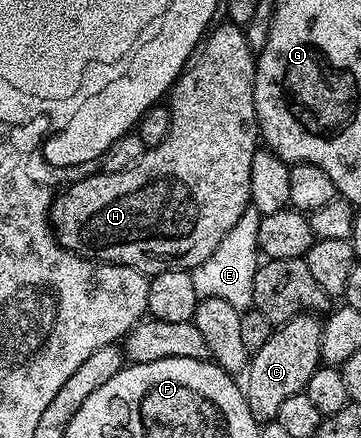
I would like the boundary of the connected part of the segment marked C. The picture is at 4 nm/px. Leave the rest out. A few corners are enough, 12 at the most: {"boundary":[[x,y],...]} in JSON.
{"boundary":[[305,314],[251,353],[242,387],[275,421],[322,364],[321,321]]}

